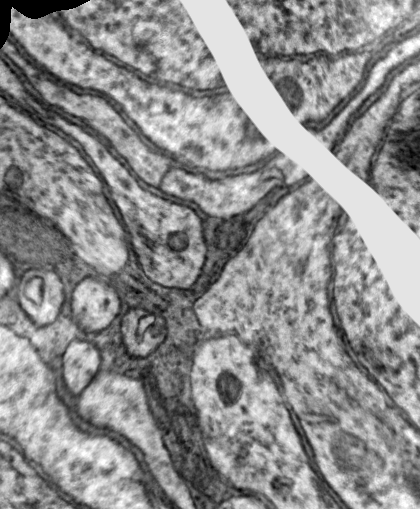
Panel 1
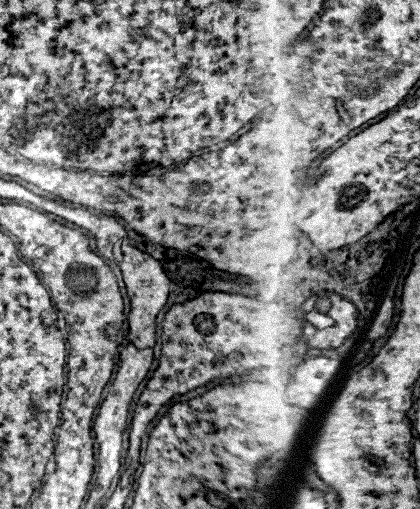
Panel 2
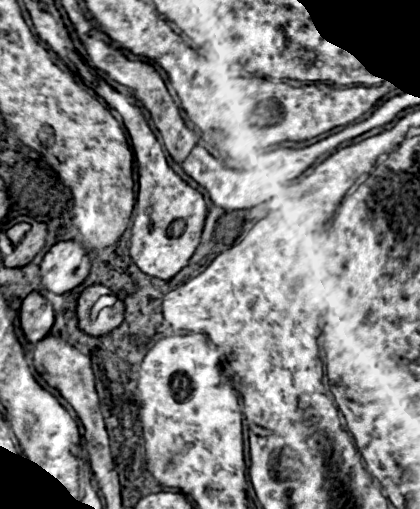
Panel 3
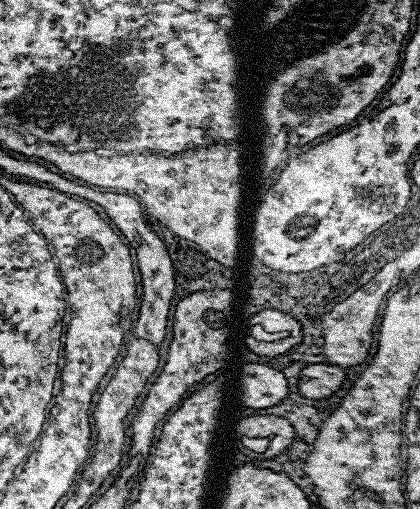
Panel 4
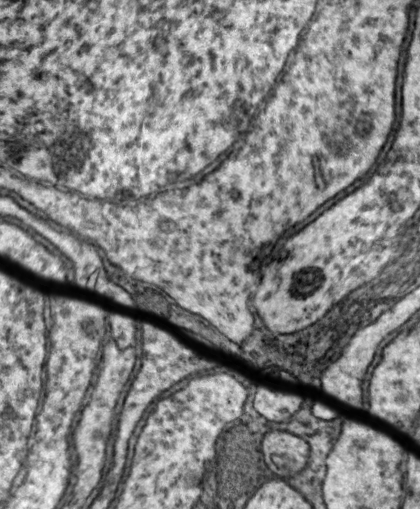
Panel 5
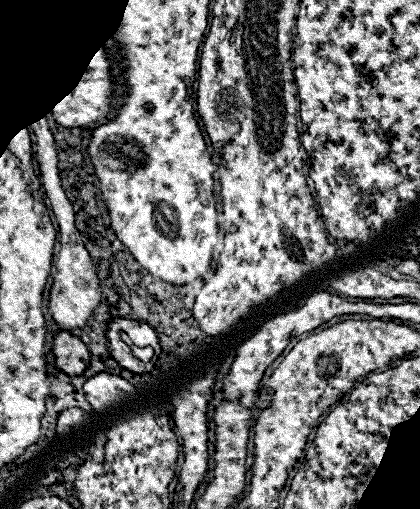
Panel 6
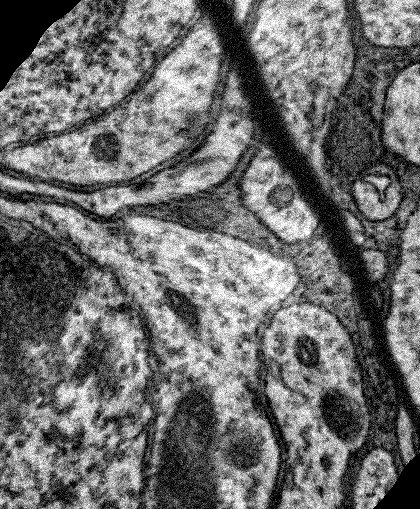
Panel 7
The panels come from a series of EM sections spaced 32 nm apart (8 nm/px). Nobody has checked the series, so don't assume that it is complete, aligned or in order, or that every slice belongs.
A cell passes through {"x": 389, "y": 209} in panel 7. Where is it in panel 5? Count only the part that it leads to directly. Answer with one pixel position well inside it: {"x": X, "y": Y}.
{"x": 291, "y": 447}

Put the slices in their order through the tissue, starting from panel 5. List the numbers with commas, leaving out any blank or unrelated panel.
5, 2, 1, 3, 4, 6, 7

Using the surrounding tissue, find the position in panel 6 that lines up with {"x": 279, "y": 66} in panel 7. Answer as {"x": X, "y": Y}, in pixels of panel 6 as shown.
{"x": 135, "y": 488}

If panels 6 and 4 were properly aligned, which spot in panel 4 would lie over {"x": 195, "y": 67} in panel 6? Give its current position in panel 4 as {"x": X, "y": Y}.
{"x": 388, "y": 88}

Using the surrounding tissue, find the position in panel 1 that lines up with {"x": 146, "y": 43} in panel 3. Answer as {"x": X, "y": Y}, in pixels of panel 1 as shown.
{"x": 91, "y": 77}

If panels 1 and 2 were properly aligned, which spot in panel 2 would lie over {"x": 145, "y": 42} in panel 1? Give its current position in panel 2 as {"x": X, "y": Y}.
{"x": 32, "y": 408}

